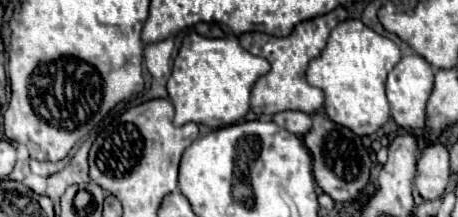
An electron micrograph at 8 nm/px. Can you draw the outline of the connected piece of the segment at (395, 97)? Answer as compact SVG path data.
M419 54L403 56L399 60L399 64L389 72L385 90L387 90L387 98L389 98L391 118L398 126L405 130L425 128L425 120L427 120L425 104L433 90L433 68L425 58L421 58Z

